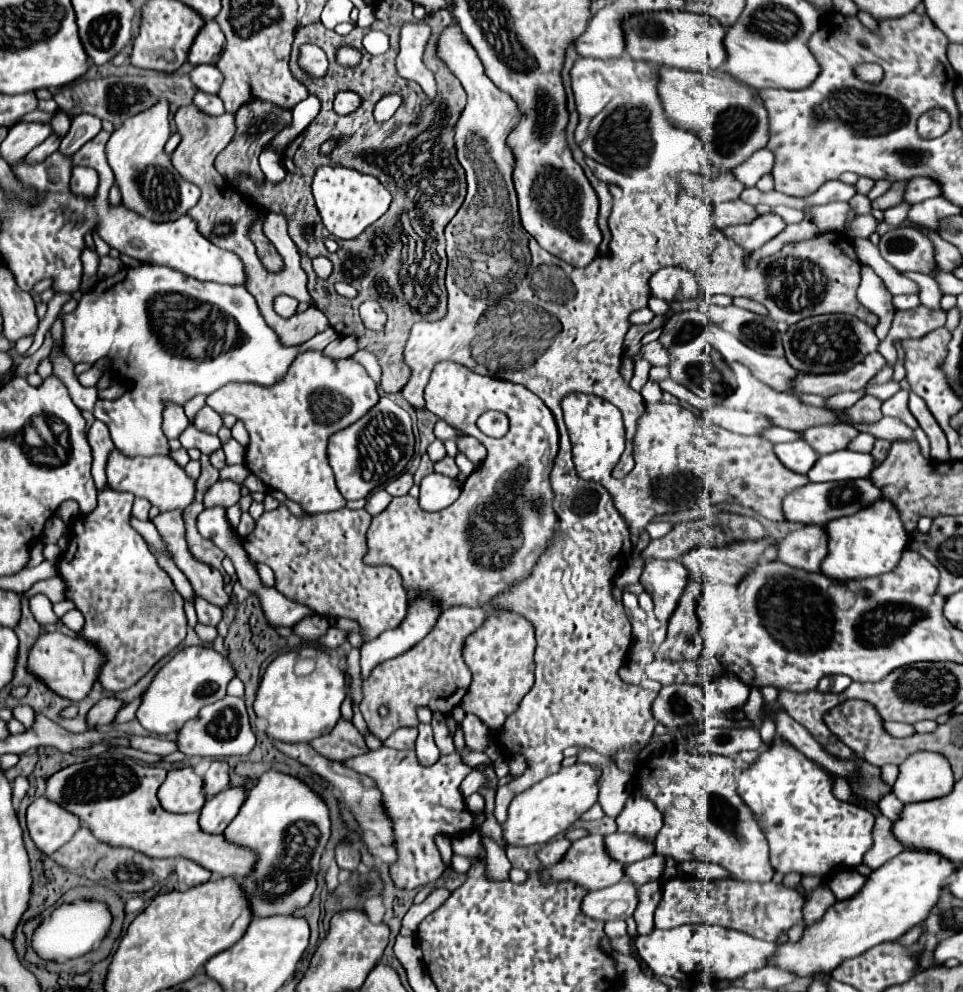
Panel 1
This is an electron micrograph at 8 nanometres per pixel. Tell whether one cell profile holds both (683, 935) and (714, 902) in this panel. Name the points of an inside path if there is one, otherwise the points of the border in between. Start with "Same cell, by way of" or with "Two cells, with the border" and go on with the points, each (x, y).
Two cells, with the border (685, 924), (694, 925)

